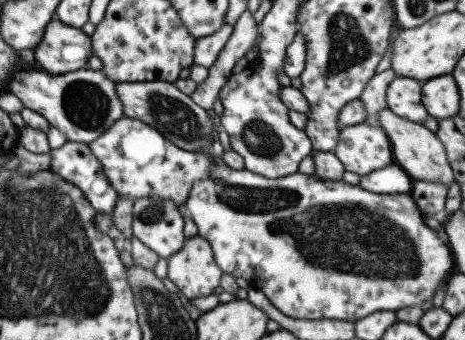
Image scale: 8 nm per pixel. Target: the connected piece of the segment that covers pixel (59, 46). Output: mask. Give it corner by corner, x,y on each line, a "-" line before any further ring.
57,18
44,28
42,42
34,48
35,60
52,75
87,68
92,55
90,35

